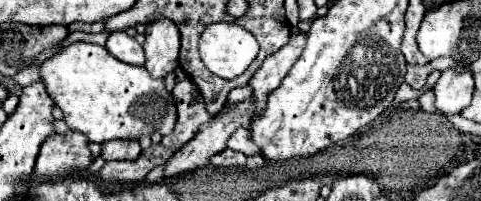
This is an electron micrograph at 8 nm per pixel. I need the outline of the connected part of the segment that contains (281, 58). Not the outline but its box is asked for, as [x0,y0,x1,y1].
[249,33,305,121]

